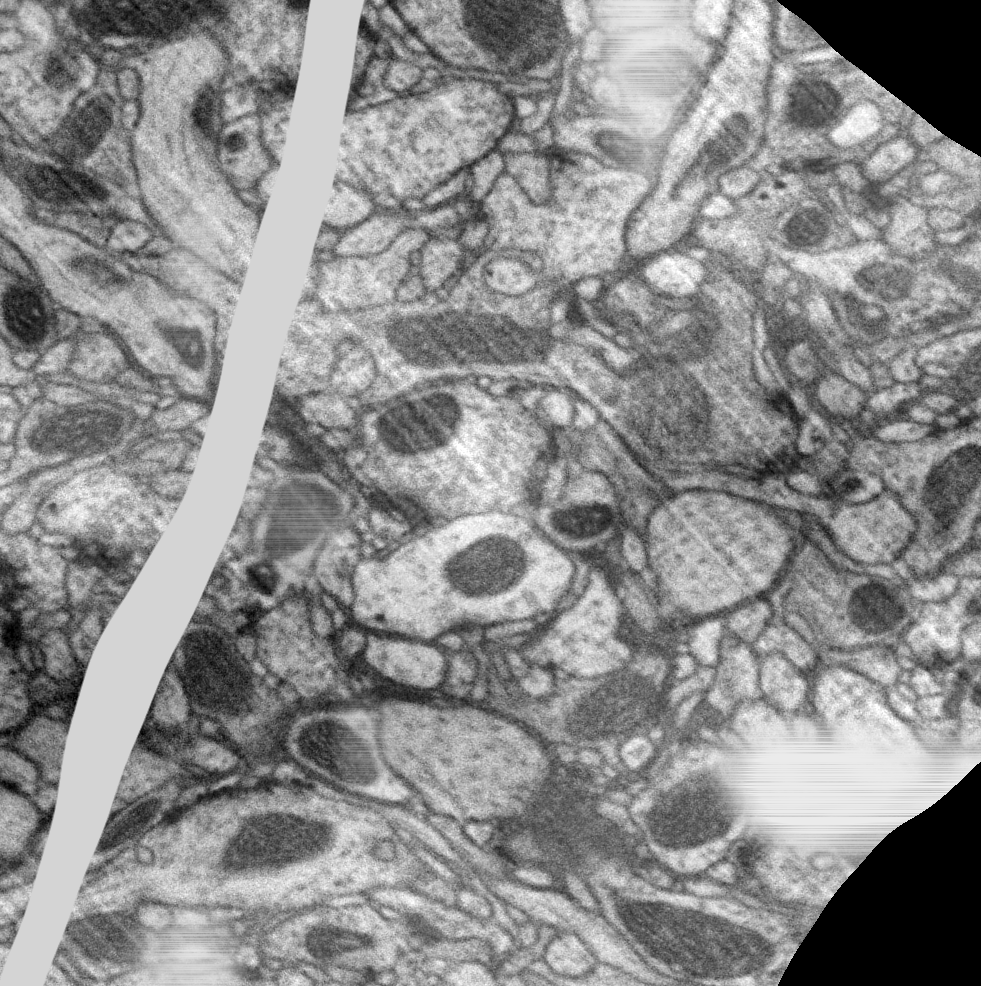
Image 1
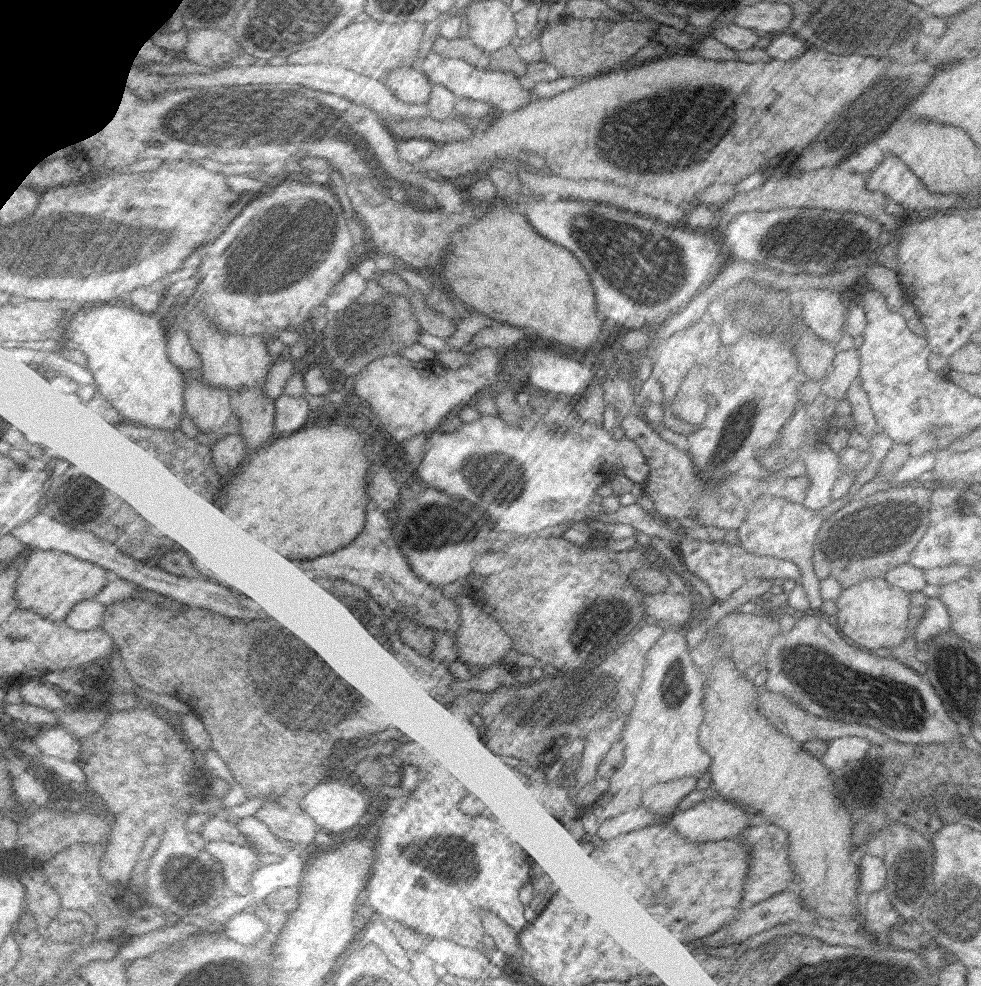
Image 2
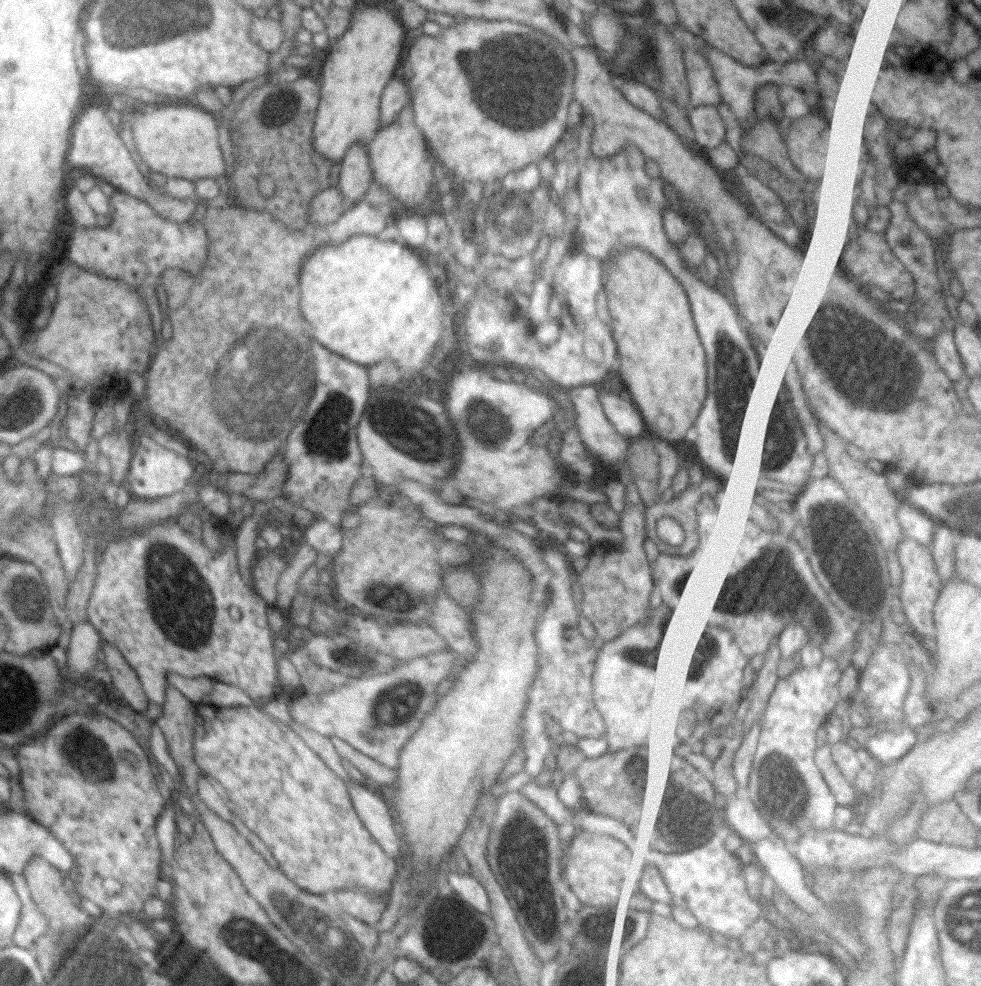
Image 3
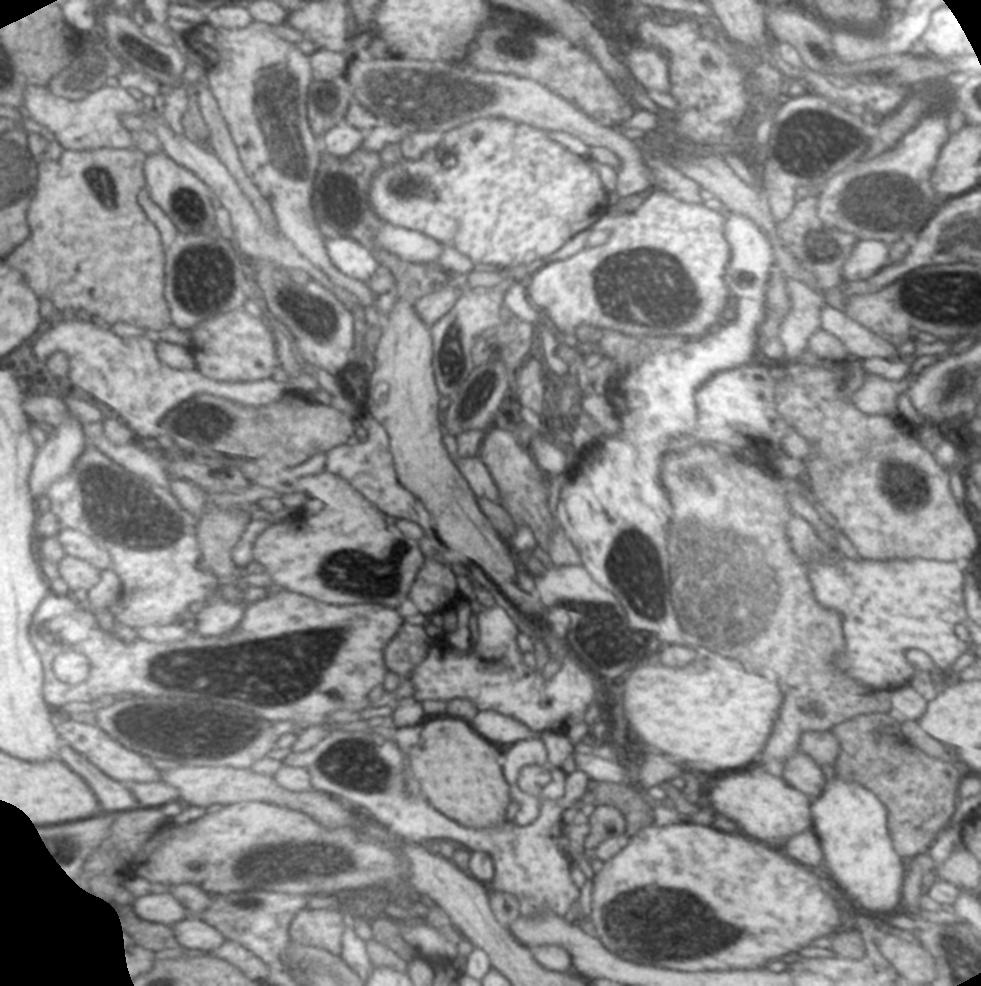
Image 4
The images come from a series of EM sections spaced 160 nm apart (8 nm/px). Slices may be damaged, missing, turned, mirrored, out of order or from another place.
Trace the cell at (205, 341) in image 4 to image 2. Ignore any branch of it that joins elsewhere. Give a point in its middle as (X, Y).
(871, 613)

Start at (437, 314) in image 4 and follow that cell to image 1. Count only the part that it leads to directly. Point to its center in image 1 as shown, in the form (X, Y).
(376, 232)

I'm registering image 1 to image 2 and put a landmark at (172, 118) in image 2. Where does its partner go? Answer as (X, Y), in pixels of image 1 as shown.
(771, 955)

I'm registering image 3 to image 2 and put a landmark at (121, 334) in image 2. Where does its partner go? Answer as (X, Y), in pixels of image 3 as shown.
(383, 23)

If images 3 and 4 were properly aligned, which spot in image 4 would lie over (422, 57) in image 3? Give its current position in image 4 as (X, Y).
(799, 913)

